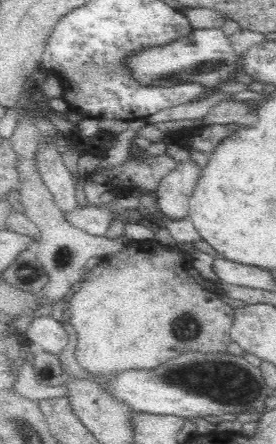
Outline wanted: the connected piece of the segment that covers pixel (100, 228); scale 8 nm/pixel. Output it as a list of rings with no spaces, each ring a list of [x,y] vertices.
[[[78,206],[73,212],[67,213],[65,218],[70,225],[89,233],[104,236],[110,223],[114,221],[112,212],[106,206]]]

